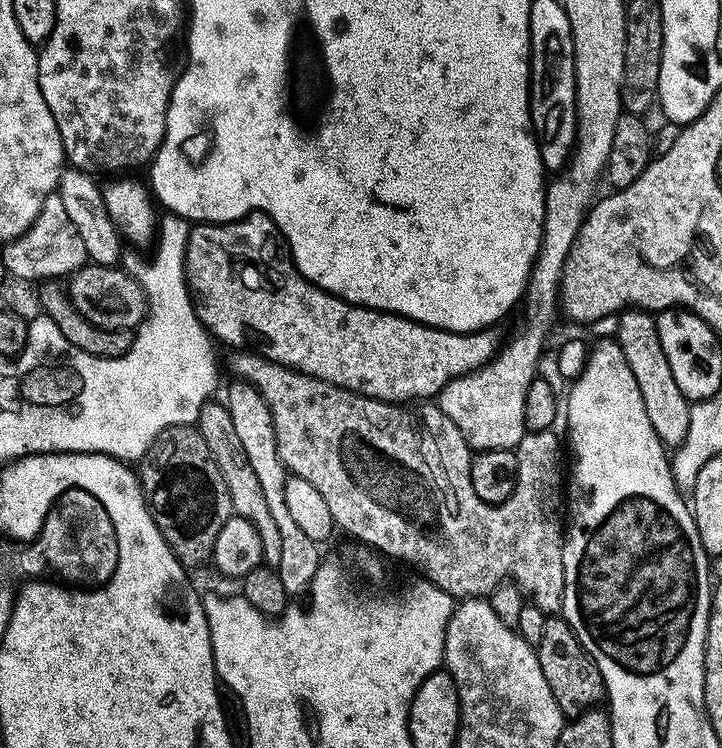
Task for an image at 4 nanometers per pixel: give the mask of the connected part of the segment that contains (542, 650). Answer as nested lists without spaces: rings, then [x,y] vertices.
[[[563,615],[548,616],[542,633],[542,642],[538,642],[534,647],[538,662],[542,666],[542,674],[550,685],[550,691],[554,693],[554,702],[558,702],[558,710],[562,710],[564,717],[577,716],[588,708],[605,703],[606,693],[602,674]]]

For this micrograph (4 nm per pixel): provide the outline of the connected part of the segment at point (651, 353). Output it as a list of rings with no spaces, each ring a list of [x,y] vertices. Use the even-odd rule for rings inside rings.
[[[625,310],[619,313],[619,317],[614,339],[620,345],[622,354],[626,354],[634,382],[638,382],[646,414],[650,417],[650,426],[654,426],[658,438],[665,446],[679,446],[686,440],[687,428],[690,426],[690,401],[682,394],[682,390],[678,390],[678,382],[674,382],[670,362],[666,362],[662,342],[658,342],[655,315],[643,310]]]

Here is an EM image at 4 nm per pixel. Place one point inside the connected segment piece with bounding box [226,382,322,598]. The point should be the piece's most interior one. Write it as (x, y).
(300, 560)

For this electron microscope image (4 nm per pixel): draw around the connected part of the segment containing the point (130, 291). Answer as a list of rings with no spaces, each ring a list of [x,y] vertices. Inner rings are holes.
[[[91,262],[85,263],[84,267],[67,277],[66,291],[82,318],[106,330],[139,329],[150,308],[144,288],[120,266],[107,268]]]

